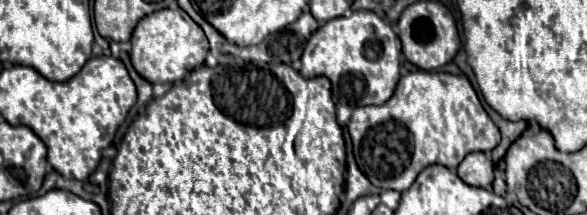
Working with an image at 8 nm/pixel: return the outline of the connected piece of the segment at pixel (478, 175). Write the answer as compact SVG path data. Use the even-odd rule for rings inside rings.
M471 152L457 168L459 178L469 186L489 188L493 182L493 162L483 152Z

